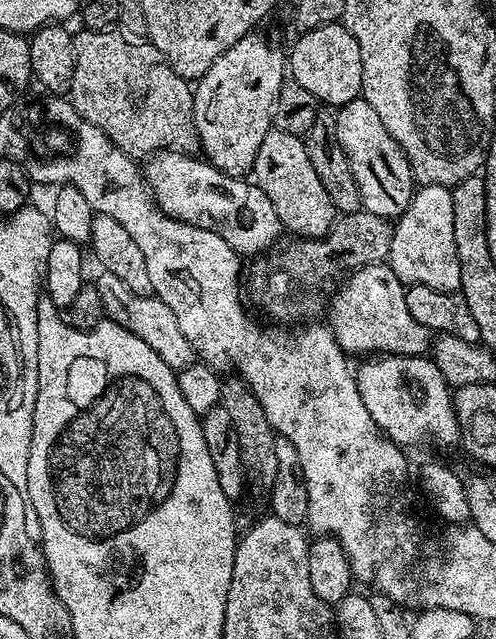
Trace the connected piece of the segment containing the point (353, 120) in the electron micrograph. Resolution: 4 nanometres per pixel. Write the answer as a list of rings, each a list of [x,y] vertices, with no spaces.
[[[362,98],[339,105],[335,113],[334,140],[346,150],[346,158],[350,158],[350,170],[354,170],[354,182],[358,182],[361,209],[370,214],[398,218],[410,206],[414,195],[414,177],[402,146],[390,138],[390,130],[382,126],[382,118],[378,118],[374,106]]]

